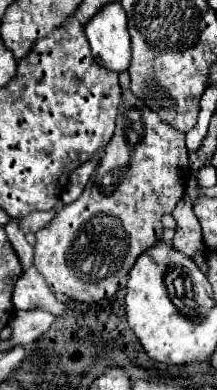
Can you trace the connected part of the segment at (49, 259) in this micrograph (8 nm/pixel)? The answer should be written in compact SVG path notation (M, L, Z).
M124 90L118 106L116 132L104 150L104 158L100 158L100 166L96 166L94 176L88 180L84 194L80 194L76 202L62 206L50 224L36 232L34 264L50 290L62 292L78 302L110 298L118 290L120 280L130 272L134 260L162 238L164 228L160 218L162 214L170 214L184 196L188 174L190 164L184 134L180 134L180 130L172 130L172 126L156 116L154 110L148 110L148 106L144 106L132 90Z

